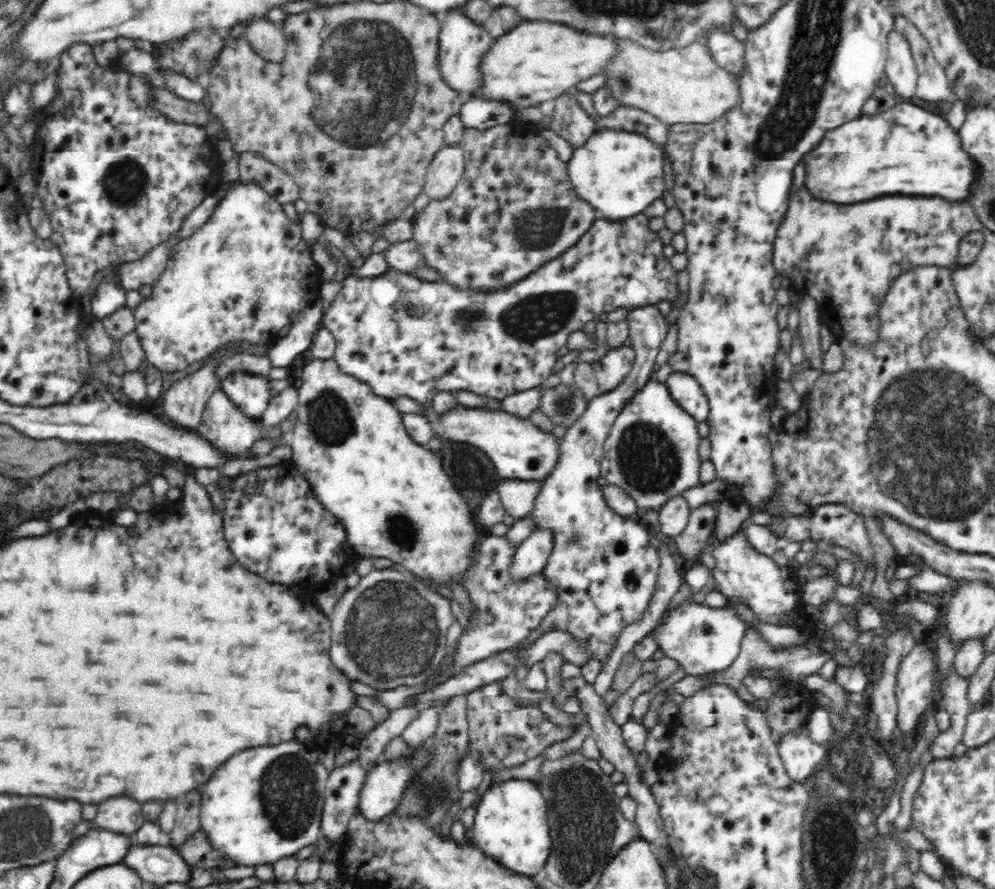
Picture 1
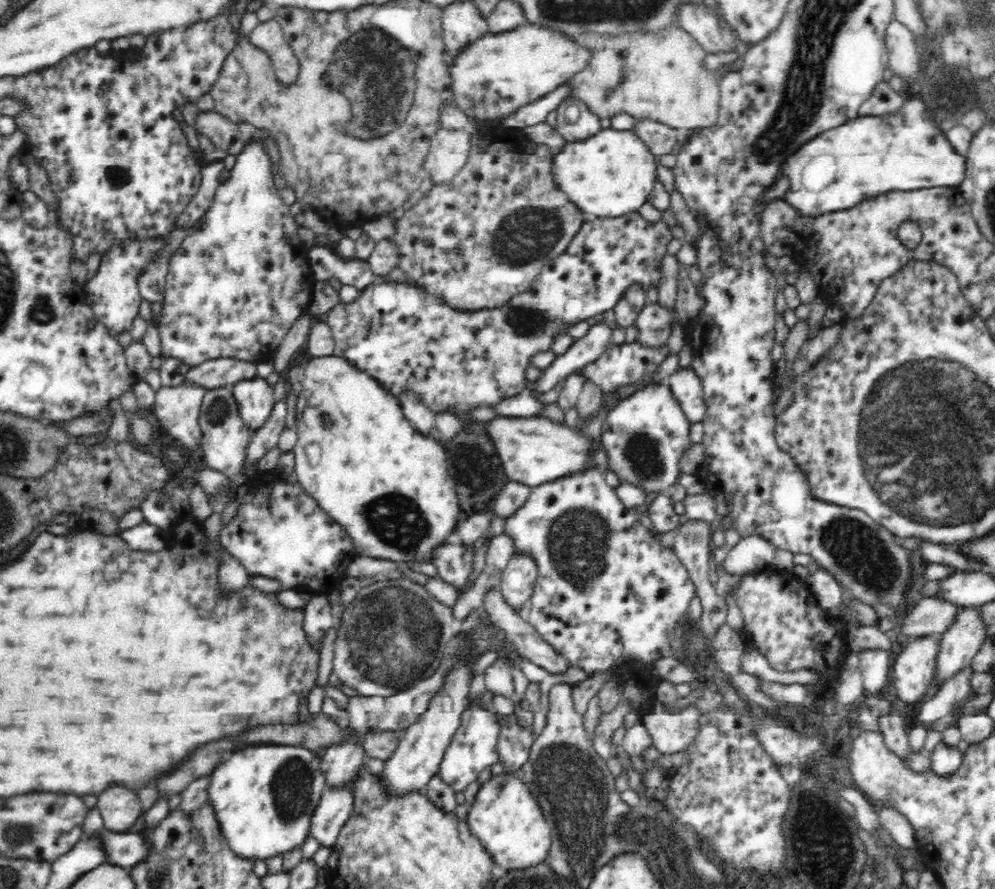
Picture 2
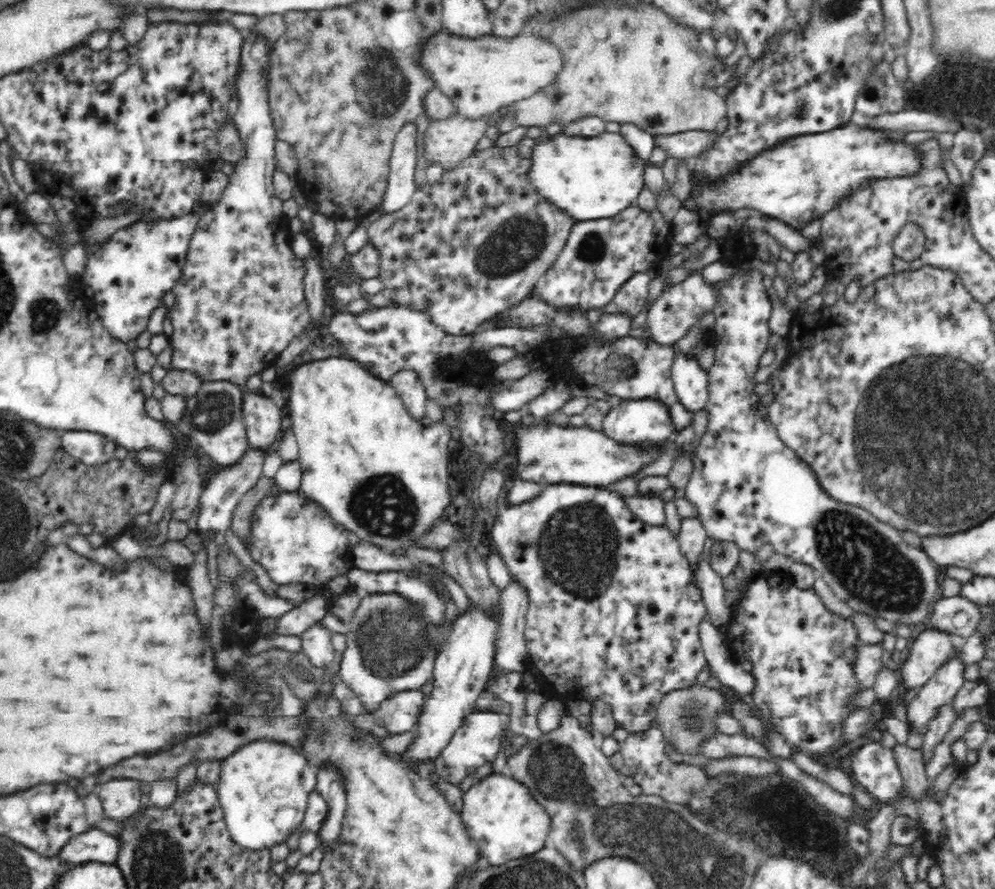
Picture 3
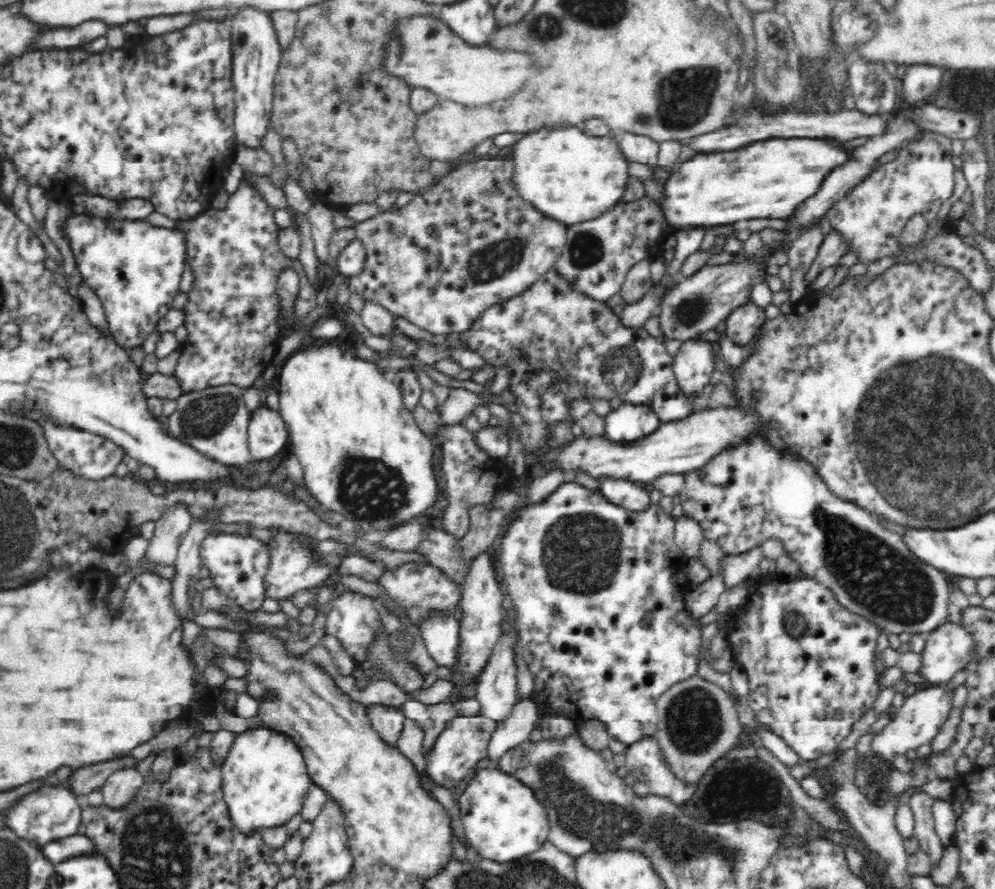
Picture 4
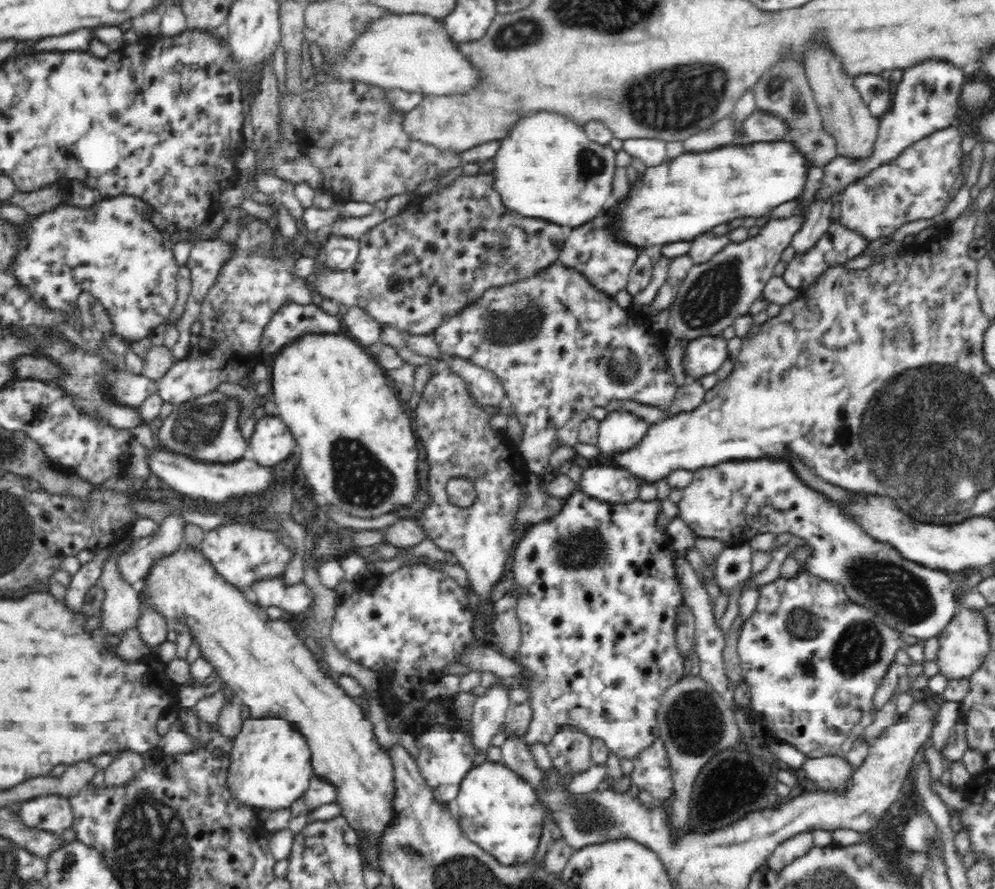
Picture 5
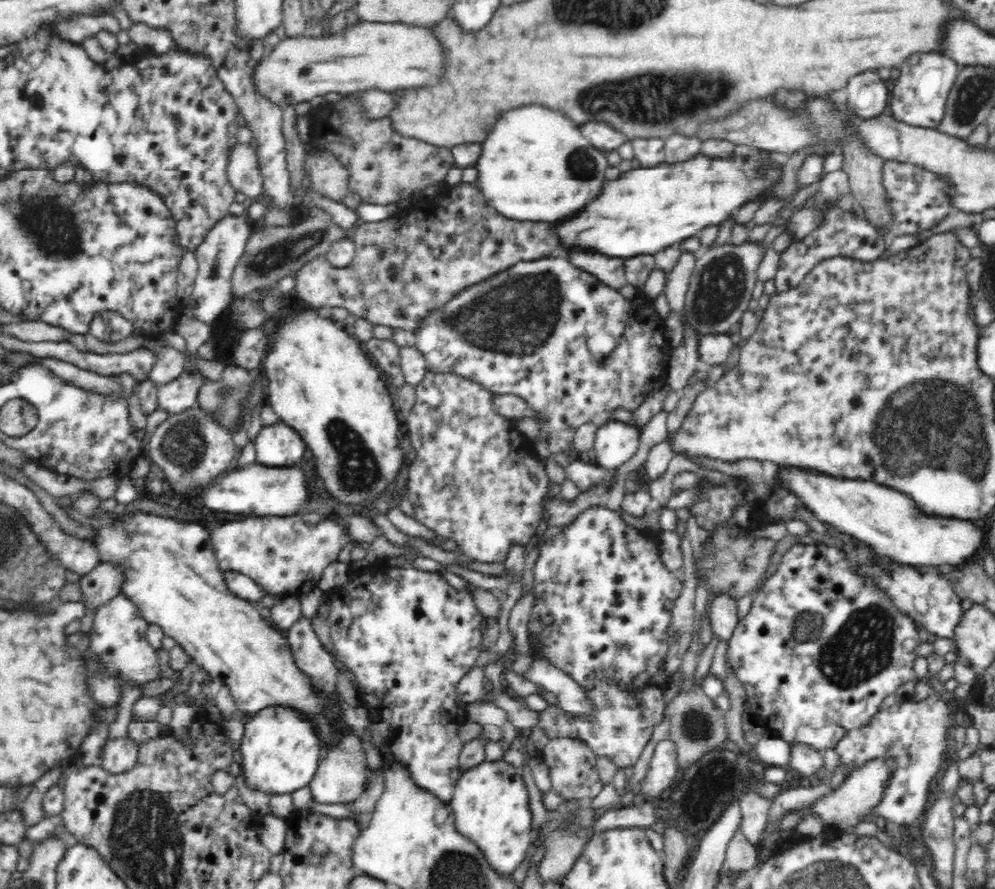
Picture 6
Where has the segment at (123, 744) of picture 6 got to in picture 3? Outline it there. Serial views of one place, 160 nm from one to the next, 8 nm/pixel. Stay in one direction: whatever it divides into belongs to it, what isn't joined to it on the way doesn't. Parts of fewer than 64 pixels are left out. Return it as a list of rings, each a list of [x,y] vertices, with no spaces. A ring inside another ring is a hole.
[[[114,779],[97,787],[104,814],[114,820],[122,820],[133,815],[140,806],[142,790],[140,781],[134,779]]]

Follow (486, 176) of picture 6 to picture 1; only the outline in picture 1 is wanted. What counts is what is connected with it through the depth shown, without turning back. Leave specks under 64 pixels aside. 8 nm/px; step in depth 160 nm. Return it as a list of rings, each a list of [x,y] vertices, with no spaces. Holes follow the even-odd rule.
[[[600,128],[584,144],[573,150],[568,159],[568,180],[575,194],[589,204],[596,218],[618,220],[642,213],[650,203],[662,197],[665,190],[664,151],[662,147],[650,142],[645,136],[624,129]]]

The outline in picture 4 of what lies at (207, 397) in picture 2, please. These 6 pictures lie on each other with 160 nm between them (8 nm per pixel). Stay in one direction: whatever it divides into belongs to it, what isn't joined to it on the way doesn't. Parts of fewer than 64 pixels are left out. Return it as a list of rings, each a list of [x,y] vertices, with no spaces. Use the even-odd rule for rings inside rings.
[[[235,385],[209,387],[199,392],[184,393],[176,400],[178,408],[168,417],[167,434],[218,463],[239,467],[251,466],[247,437],[250,414],[245,406],[244,396],[244,390]]]

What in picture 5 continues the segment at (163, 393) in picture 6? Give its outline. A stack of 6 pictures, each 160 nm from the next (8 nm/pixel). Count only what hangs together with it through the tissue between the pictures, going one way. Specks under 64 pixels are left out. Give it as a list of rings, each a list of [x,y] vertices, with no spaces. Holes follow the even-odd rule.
[[[239,206],[234,207],[212,236],[236,243],[238,250],[234,258],[226,262],[218,276],[218,284],[214,284],[202,304],[198,321],[203,328],[197,346],[191,346],[190,355],[176,361],[166,376],[156,383],[157,394],[164,403],[180,405],[217,391],[222,383],[240,384],[243,378],[249,376],[250,368],[260,362],[257,352],[259,338],[274,314],[290,302],[312,304],[313,292],[308,280],[292,276],[291,268],[296,257],[279,258],[269,252],[277,236],[276,231],[260,219],[252,220],[247,226],[240,225],[240,220],[246,217],[239,211]],[[274,255],[279,259],[272,259]]]

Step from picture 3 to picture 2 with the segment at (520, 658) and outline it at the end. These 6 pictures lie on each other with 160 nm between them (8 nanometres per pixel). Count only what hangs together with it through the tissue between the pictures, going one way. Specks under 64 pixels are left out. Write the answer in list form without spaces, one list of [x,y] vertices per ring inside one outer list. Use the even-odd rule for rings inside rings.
[[[513,554],[508,562],[501,584],[498,588],[502,591],[505,601],[517,612],[524,614],[528,602],[534,592],[537,581],[537,568],[531,558],[520,557]]]

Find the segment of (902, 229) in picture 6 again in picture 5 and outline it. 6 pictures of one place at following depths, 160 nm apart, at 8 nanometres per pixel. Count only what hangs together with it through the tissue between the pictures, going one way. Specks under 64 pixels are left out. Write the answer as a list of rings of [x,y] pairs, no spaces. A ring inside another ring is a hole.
[[[956,126],[933,132],[905,148],[888,164],[877,166],[864,178],[844,187],[838,196],[838,219],[846,228],[858,232],[869,241],[876,240],[876,238],[890,238],[904,224],[910,224],[916,220],[933,219],[941,215],[952,202],[952,188],[958,180],[961,158],[962,135]]]

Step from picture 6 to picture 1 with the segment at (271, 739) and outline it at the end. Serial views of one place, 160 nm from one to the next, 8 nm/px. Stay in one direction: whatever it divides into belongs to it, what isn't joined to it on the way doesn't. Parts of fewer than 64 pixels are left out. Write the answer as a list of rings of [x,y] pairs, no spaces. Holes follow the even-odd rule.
[[[296,740],[248,748],[226,760],[226,764],[200,787],[200,826],[208,833],[214,848],[236,866],[272,865],[282,858],[296,856],[301,848],[316,843],[322,835],[319,828],[328,777],[328,770],[320,763],[317,751],[307,749]]]

